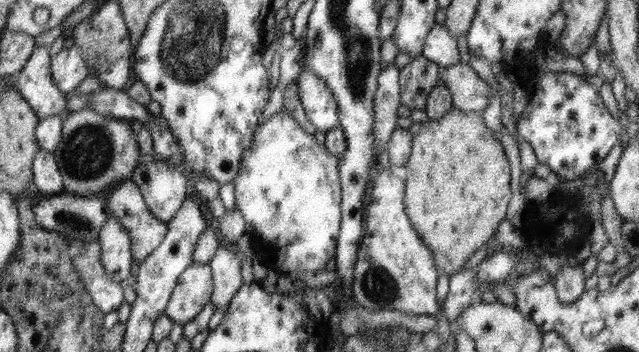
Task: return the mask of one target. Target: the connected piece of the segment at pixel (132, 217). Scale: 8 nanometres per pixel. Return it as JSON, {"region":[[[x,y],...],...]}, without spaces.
{"region":[[[131,179],[122,181],[119,186],[111,192],[110,200],[107,200],[106,211],[110,216],[116,216],[122,226],[129,230],[130,238],[133,239],[134,260],[138,263],[150,257],[152,253],[162,244],[169,232],[169,224],[158,219],[147,205],[142,194],[141,187]]]}

